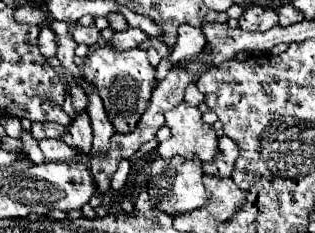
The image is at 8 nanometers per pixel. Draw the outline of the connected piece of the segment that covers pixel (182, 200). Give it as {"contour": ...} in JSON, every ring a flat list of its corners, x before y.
{"contour":[[175,156,169,160,155,158,151,162,151,174,147,178,149,188,151,188,151,200,155,202,155,206,159,210,163,210,169,216,197,210,203,204,207,204,207,190,205,190,201,178,203,178,203,168,201,168,199,158,193,158,193,160,187,160,181,156]]}

